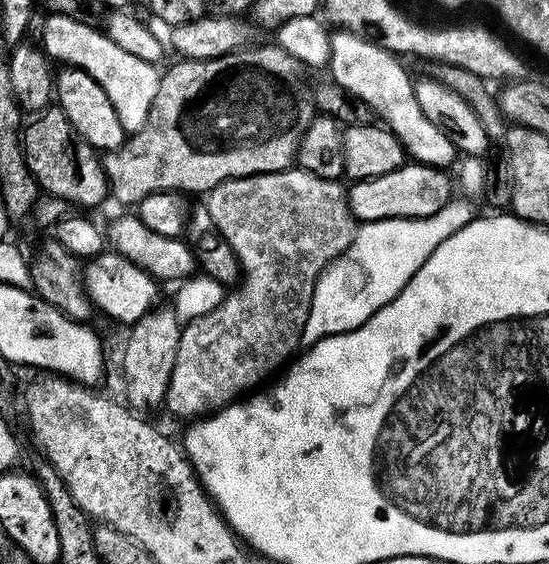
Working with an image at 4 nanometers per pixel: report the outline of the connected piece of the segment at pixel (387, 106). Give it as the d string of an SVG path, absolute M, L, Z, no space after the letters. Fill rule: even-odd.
M339 32L339 35L335 34L332 37L331 52L327 63L327 68L331 70L330 79L356 101L361 101L374 111L376 117L399 139L408 159L414 160L420 166L447 168L447 165L457 157L456 148L450 142L449 136L434 127L422 114L416 102L413 80L410 80L406 70L401 66L383 66L379 62L367 62L367 52L362 46L364 47L365 44L361 38L347 32Z

